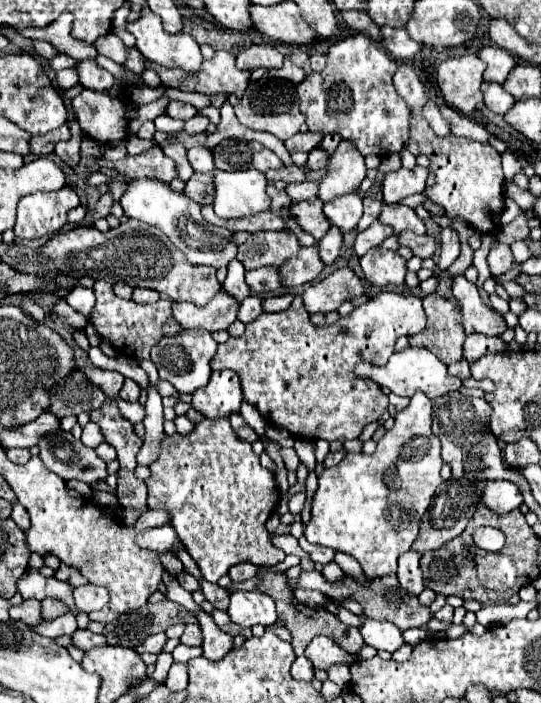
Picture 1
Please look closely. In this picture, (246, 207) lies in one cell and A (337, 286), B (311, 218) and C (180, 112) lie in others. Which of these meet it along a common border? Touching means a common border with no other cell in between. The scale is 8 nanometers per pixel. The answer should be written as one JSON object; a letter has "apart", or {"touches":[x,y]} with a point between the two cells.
{"A":"apart","B":"apart","C":"apart"}

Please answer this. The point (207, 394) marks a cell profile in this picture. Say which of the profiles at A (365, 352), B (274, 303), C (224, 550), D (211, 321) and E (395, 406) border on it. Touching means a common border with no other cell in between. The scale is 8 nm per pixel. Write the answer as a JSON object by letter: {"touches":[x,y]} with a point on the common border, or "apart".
{"A":{"touches":[238,378]},"B":"apart","C":{"touches":[215,418]},"D":"apart","E":"apart"}

